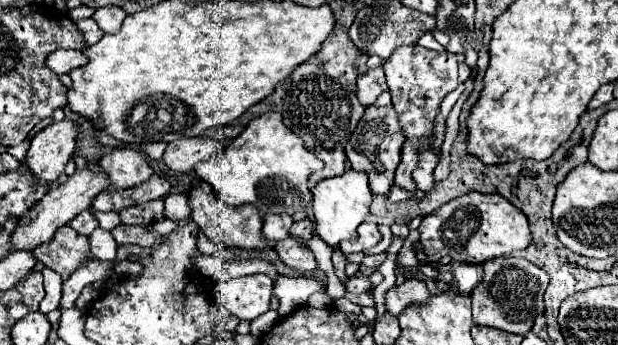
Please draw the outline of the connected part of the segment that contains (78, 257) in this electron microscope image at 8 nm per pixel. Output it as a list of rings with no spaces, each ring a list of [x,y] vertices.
[[[69,224],[59,228],[51,242],[35,248],[35,258],[47,268],[59,272],[67,280],[87,258],[93,258],[88,237],[76,232]]]

